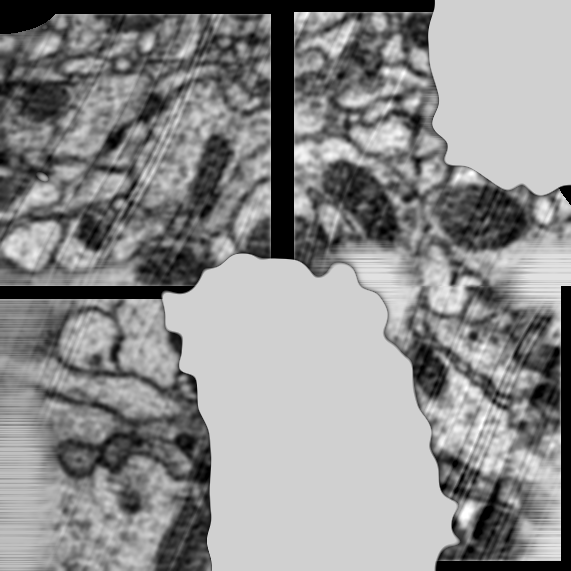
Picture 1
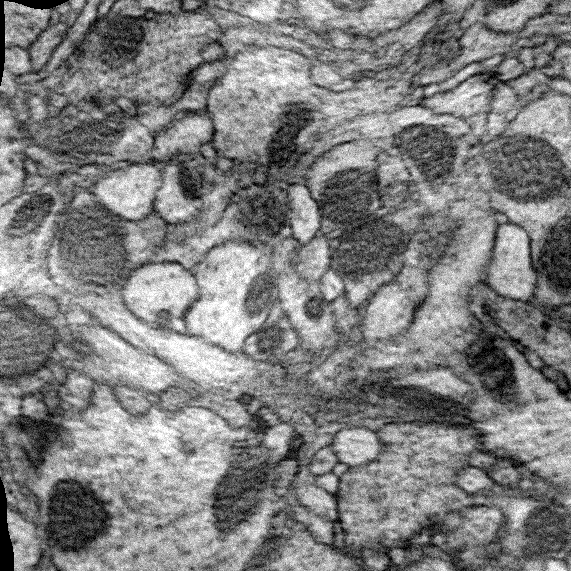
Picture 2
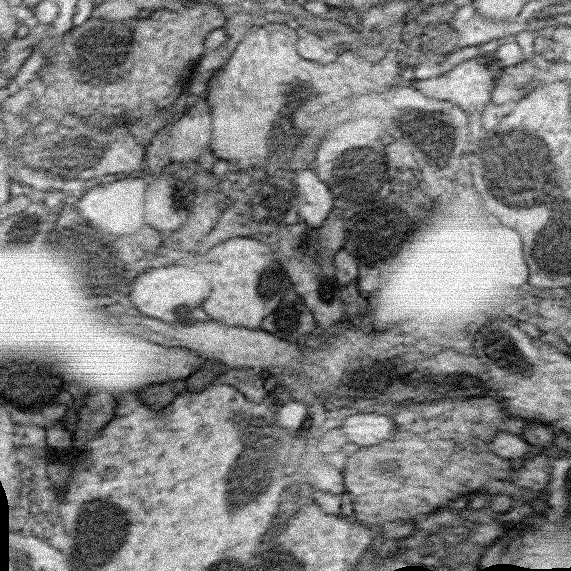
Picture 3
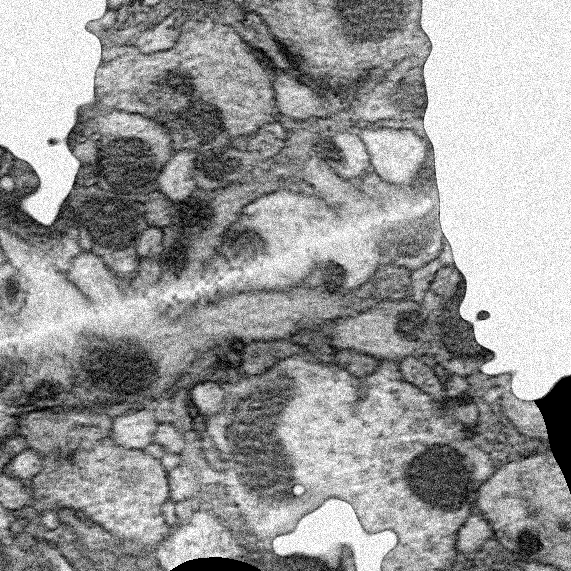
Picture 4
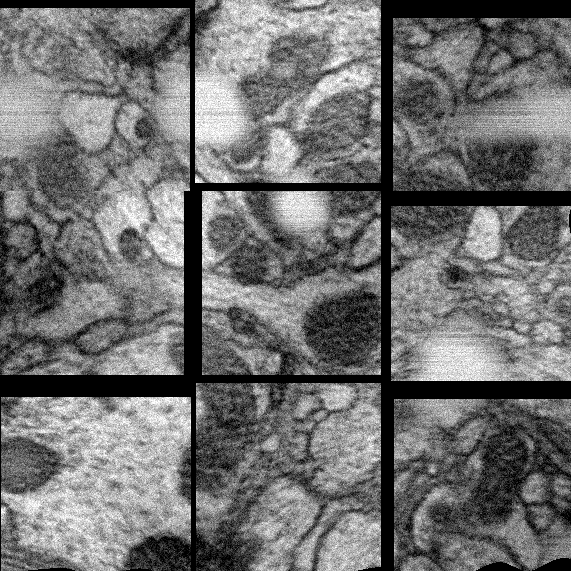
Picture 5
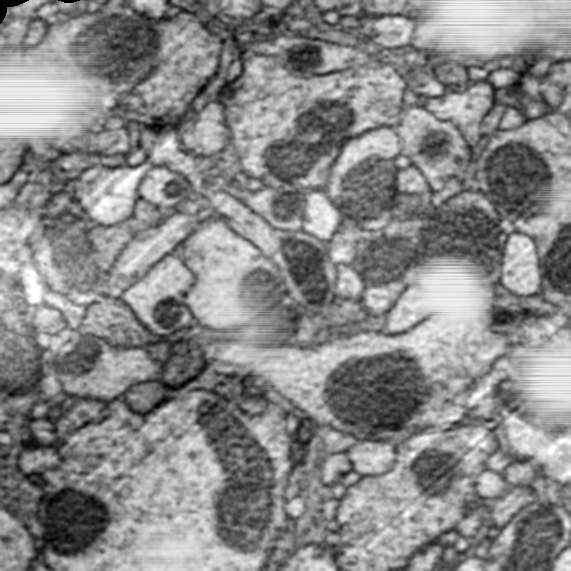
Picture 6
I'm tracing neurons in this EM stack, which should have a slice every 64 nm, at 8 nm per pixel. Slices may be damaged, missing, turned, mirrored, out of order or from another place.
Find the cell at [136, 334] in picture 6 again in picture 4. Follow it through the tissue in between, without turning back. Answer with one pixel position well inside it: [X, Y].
[394, 285]

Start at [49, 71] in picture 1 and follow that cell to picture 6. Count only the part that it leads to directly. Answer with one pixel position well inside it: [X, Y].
[153, 5]

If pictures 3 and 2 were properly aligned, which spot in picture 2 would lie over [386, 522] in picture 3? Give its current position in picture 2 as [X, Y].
[369, 556]

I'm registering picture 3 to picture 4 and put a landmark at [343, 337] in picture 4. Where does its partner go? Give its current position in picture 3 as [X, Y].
[179, 366]

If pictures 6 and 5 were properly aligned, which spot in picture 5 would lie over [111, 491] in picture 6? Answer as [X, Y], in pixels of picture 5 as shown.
[64, 442]

